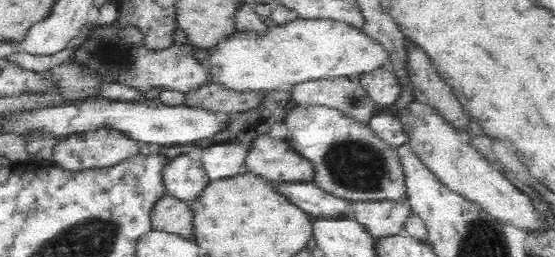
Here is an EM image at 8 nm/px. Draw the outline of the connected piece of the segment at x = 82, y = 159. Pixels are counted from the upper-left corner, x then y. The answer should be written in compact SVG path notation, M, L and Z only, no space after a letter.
M102 126L95 130L86 130L64 136L54 147L51 162L54 166L68 169L69 171L82 171L89 168L114 167L117 163L139 154L140 145L123 131L112 126Z

